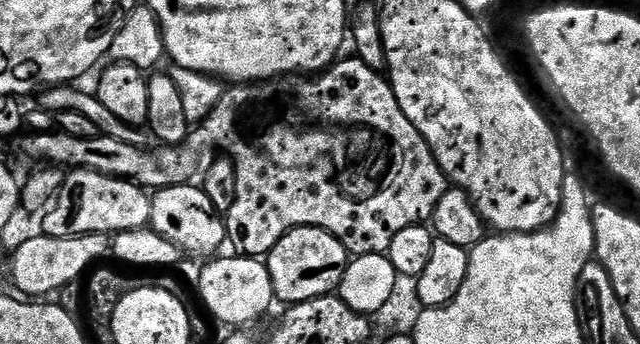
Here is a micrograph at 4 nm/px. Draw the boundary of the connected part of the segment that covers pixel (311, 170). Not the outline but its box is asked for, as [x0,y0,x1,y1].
[21,56,451,258]

